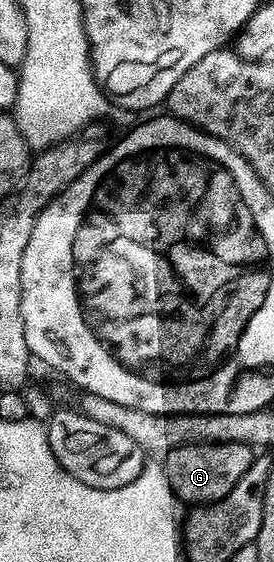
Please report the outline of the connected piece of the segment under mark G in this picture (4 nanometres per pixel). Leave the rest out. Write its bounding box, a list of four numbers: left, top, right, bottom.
[164,443,255,505]

